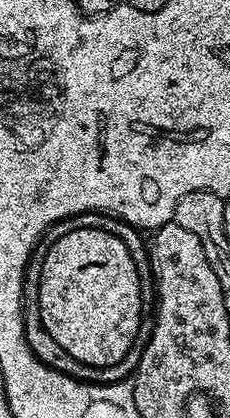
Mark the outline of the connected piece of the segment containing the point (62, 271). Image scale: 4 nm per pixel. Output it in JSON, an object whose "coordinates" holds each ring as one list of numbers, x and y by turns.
{"coordinates":[[101,227,74,229,70,233,66,233,66,237,54,241,54,245,44,254,44,260,42,261,42,273,40,274,40,320,45,329,50,333,50,337,54,337,54,341,58,341,58,345,62,345,62,349,66,349,69,360,76,362,77,359,78,362,85,363,88,367,118,366,131,351,134,351,136,347,136,334,140,324,140,282,138,281,138,269,134,269,134,261,126,249,126,245,122,245,122,241,118,237,106,233]]}

